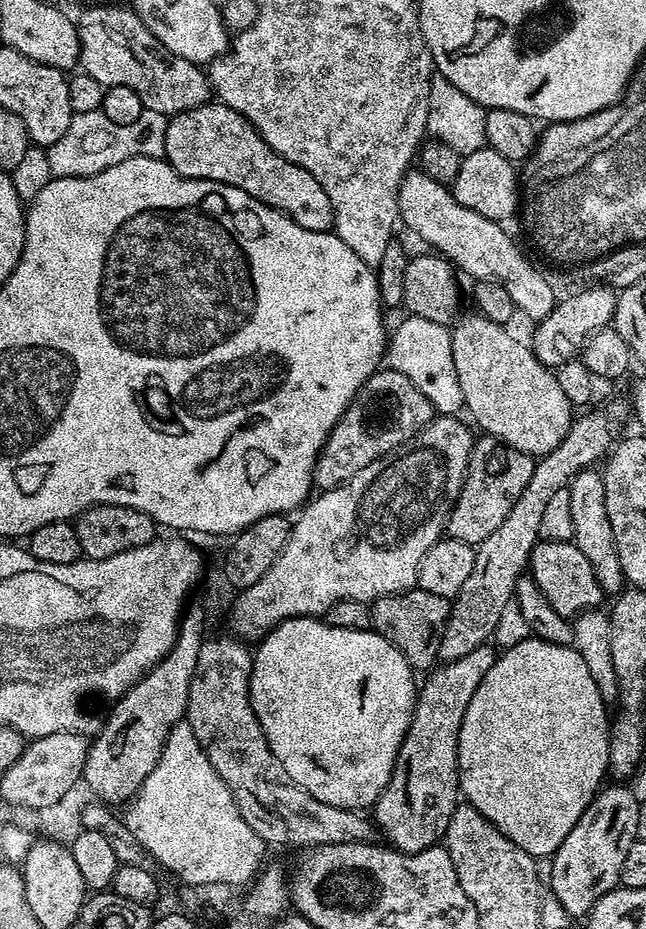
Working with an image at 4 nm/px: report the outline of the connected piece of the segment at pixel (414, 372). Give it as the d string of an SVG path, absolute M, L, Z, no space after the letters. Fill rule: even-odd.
M407 315L403 319L394 334L389 335L385 349L387 367L409 378L431 402L437 413L455 415L458 410L463 409L464 399L454 367L451 329L428 318Z

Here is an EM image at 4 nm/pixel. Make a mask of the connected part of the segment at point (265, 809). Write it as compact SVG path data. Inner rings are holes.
M209 635L198 650L198 666L194 666L194 674L190 682L186 722L194 730L194 738L198 738L206 758L210 758L210 766L218 770L218 778L222 778L230 794L234 794L238 814L246 818L246 826L250 826L254 834L261 836L265 845L285 844L288 848L300 848L299 850L375 841L378 829L371 815L354 808L330 806L326 802L318 802L314 794L302 790L302 786L295 784L290 774L286 774L284 767L276 761L274 754L268 748L266 734L262 734L262 726L250 702L248 687L252 673L253 653L245 641L228 636Z

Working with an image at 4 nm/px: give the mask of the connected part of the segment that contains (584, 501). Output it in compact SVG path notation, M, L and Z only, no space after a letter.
M587 467L577 472L567 484L570 494L570 515L574 522L572 543L586 554L586 562L594 570L594 578L598 578L598 586L605 594L616 594L625 587L622 574L622 562L618 562L618 550L614 546L614 530L610 530L610 517L606 515L606 486L604 477L595 467Z

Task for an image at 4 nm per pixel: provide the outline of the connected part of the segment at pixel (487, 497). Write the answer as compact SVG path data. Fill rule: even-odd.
M487 434L481 435L472 445L472 458L464 479L464 488L456 498L456 504L448 515L446 532L451 539L477 546L502 525L515 502L529 485L537 461L522 450L514 450L509 444Z

